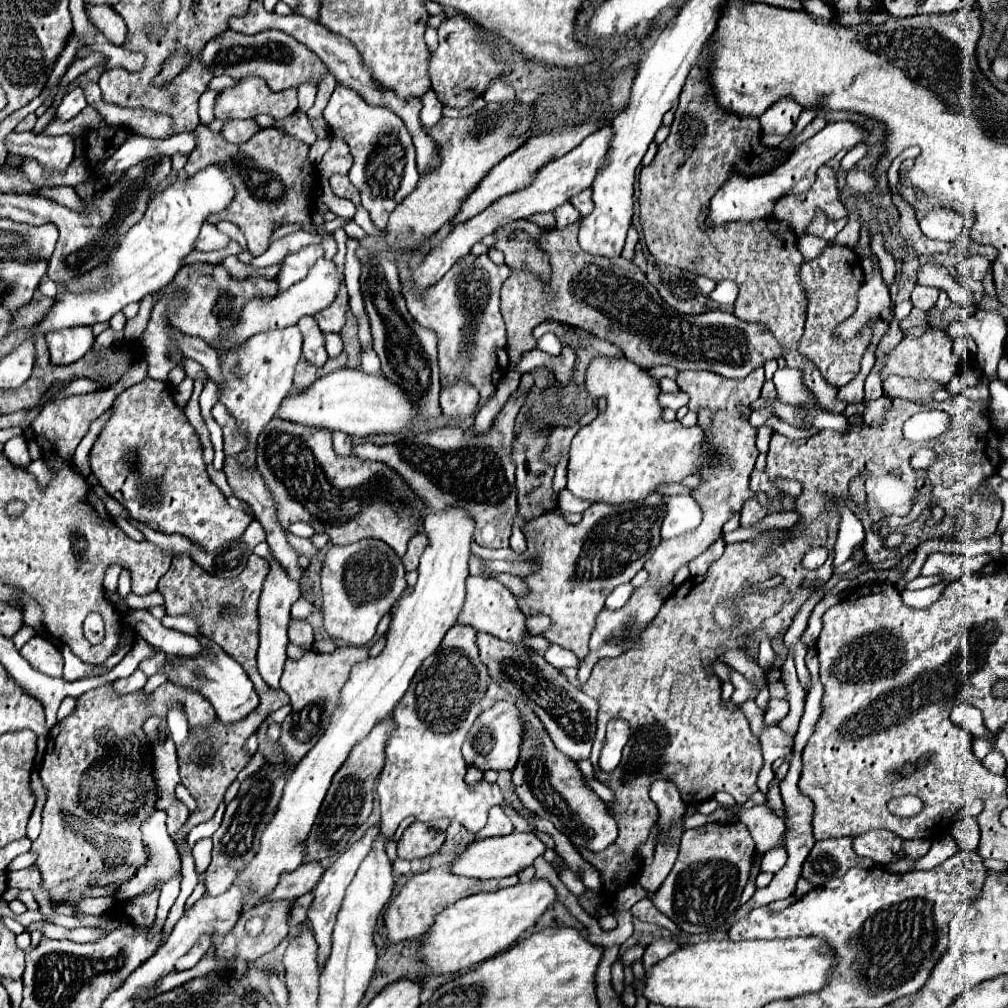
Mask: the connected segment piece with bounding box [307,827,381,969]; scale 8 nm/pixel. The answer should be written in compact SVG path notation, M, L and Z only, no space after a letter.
M371 827L371 829L367 829L365 835L363 835L363 839L355 841L355 843L353 843L345 853L341 853L339 859L325 871L325 875L321 877L321 881L317 883L317 887L315 887L315 891L313 891L315 899L313 899L313 903L311 903L309 911L307 911L307 917L309 917L309 921L311 921L311 927L313 927L317 945L319 945L319 951L317 951L319 969L323 969L323 965L325 965L329 953L331 953L331 933L333 933L333 925L335 925L337 911L339 911L341 901L343 901L343 897L345 897L345 889L347 889L349 883L353 881L353 877L355 877L355 873L357 873L361 861L363 861L365 855L369 853L371 843L373 843L373 839L375 839L377 835L381 835L381 827Z

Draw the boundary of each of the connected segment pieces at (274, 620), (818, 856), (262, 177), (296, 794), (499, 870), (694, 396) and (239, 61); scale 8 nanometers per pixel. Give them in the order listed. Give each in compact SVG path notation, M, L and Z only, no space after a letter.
M263 541L253 549L255 555L265 557L271 565L271 571L265 579L265 587L261 593L261 601L259 601L259 621L261 621L261 645L259 645L259 653L257 653L257 663L259 663L259 673L263 677L263 681L273 687L279 689L279 679L283 675L283 665L287 661L285 649L287 649L287 627L289 627L289 611L291 605L301 597L301 587L297 585L297 581L289 581L289 575L285 573L285 569L281 569L281 565L273 559L273 553L269 549L269 545Z
M851 837L817 841L803 865L803 877L815 887L845 875L851 867L873 867L873 861L857 857L851 845Z
M199 125L195 133L197 147L187 159L187 177L193 177L197 171L207 169L209 165L221 165L235 187L235 199L221 213L209 215L209 223L221 220L235 223L243 231L247 247L253 255L267 251L269 239L277 229L275 221L285 219L285 223L303 223L305 231L317 233L311 225L311 205L315 191L319 189L319 175L315 165L307 159L309 145L277 129L263 129L241 145L227 143L219 133L211 133L205 125Z
M451 507L441 513L425 515L423 525L429 537L429 547L421 555L417 569L419 581L409 597L401 597L387 631L385 649L377 657L369 657L351 669L347 685L339 693L339 705L333 711L329 727L315 747L291 771L279 807L261 835L257 855L235 879L235 885L243 891L241 909L263 903L273 893L281 873L291 873L303 863L307 835L315 823L333 775L347 761L353 745L357 745L357 741L361 741L361 737L365 737L377 721L383 721L393 711L407 691L415 671L421 667L425 657L437 649L441 637L445 637L457 621L465 599L465 579L469 575L467 561L471 555L475 523L469 519L465 509Z
M509 833L503 837L491 837L469 843L453 861L451 873L475 877L475 879L495 879L495 877L509 877L519 873L523 867L533 865L535 857L545 853L545 845L533 833Z
M757 367L745 379L725 379L709 371L679 371L675 381L681 391L691 395L689 411L701 411L701 409L711 411L711 427L705 431L705 439L713 445L713 453L717 453L717 461L713 461L709 469L701 469L699 473L701 485L697 485L691 493L703 511L701 525L691 533L673 539L663 539L653 551L653 555L649 557L649 561L645 561L643 569L649 573L645 587L651 591L655 587L665 587L667 583L673 583L673 577L679 571L679 567L687 565L691 559L701 555L713 541L717 541L721 537L721 529L725 521L731 515L739 513L743 509L743 503L753 497L753 491L749 489L749 479L755 467L755 459L759 455L755 447L757 429L743 415L741 407L749 409L751 403L759 399L761 385L765 381L763 367Z
M269 29L255 35L225 31L205 45L201 59L211 67L215 75L231 75L235 79L261 77L273 91L299 87L305 81L319 83L321 77L327 73L327 67L313 51L309 51L303 43L295 41L291 35L277 29Z

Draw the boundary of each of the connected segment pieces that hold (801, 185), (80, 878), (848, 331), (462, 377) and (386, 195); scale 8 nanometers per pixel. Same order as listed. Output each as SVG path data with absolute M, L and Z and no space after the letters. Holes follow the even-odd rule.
M839 121L829 123L825 129L821 129L817 135L807 139L803 145L795 149L795 153L785 161L785 165L775 167L771 173L761 177L731 177L711 199L711 223L729 223L729 221L753 221L771 217L775 201L783 195L791 193L803 193L813 185L815 171L825 165L831 157L835 157L841 149L853 149L857 143L865 141L867 131L851 121Z
M163 683L155 693L145 695L143 691L135 691L129 695L113 693L111 685L93 689L83 693L77 699L77 709L67 719L59 721L47 735L47 749L41 767L41 779L47 787L47 803L43 809L43 829L33 843L37 851L35 865L43 875L43 885L49 891L53 901L79 901L85 887L101 883L127 883L137 869L145 863L147 853L139 839L139 827L143 819L153 813L157 801L153 769L151 769L151 753L147 747L147 737L141 729L143 721L151 715L165 717L171 703L179 701L185 707L189 727L209 727L215 721L215 711L205 697L191 689L167 689L169 683ZM143 699L149 699L149 705L141 705Z
M873 265L873 271L869 275L865 275L863 285L857 293L857 301L859 301L859 307L857 307L855 315L849 321L845 321L843 325L839 325L839 329L837 329L837 339L839 341L845 341L845 339L853 337L869 317L879 315L885 307L891 305L889 287L881 277L881 267L879 265Z
M487 253L473 257L467 255L457 261L443 279L429 287L421 297L409 293L407 309L413 319L437 335L441 387L455 385L457 381L473 385L481 399L493 397L497 383L503 379L509 367L505 351L505 323L499 309L499 291L509 269L497 267Z
M337 83L323 117L331 135L345 139L351 147L353 165L347 177L359 189L363 207L369 211L371 221L377 221L379 225L387 223L389 213L415 189L419 181L415 149L405 123L395 113L389 113L389 109L369 105L355 89L349 89L341 83Z

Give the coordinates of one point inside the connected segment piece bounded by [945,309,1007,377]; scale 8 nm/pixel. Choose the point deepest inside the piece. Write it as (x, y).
(988, 329)

